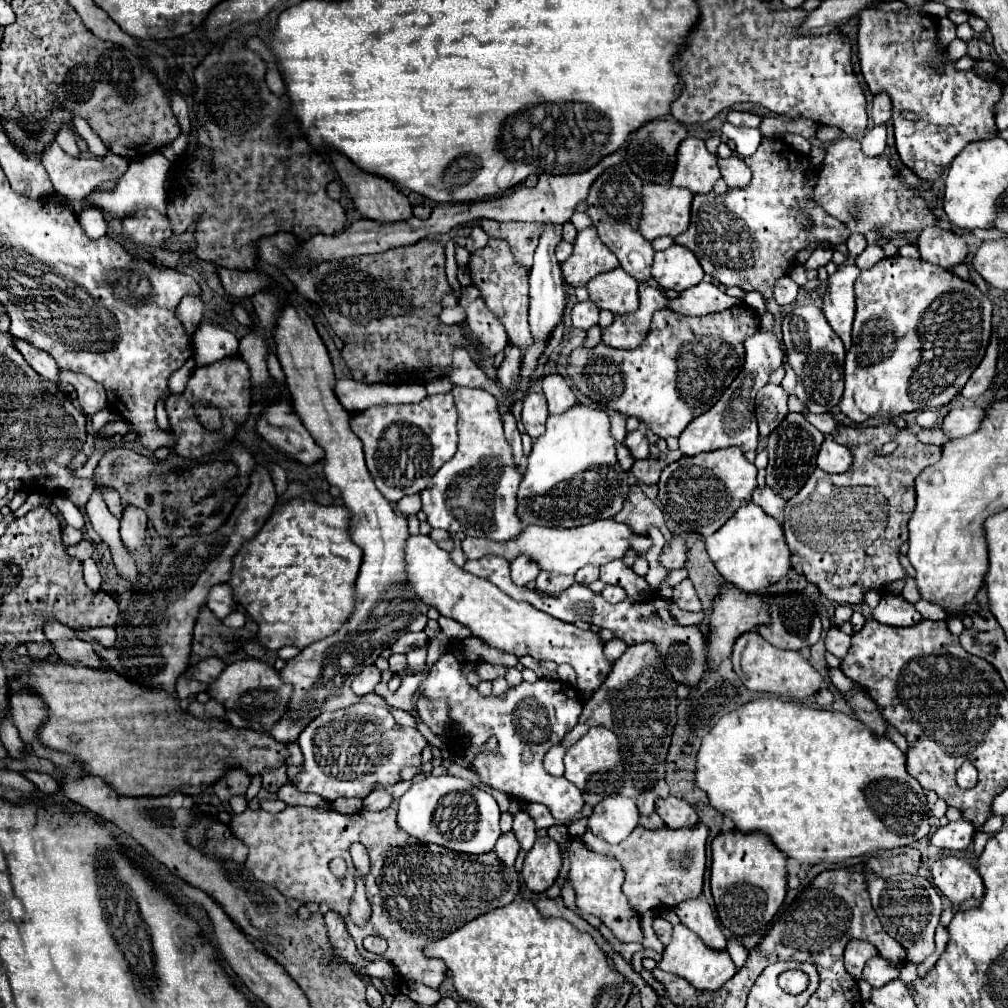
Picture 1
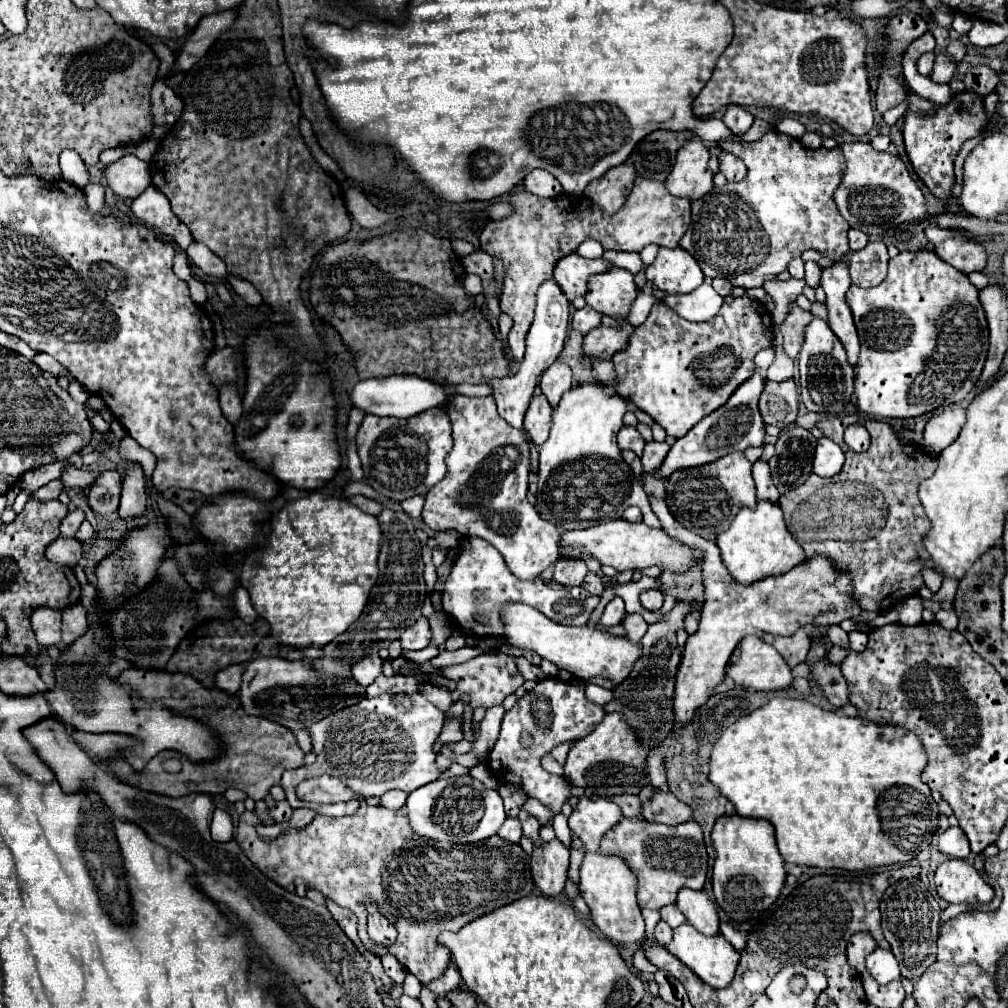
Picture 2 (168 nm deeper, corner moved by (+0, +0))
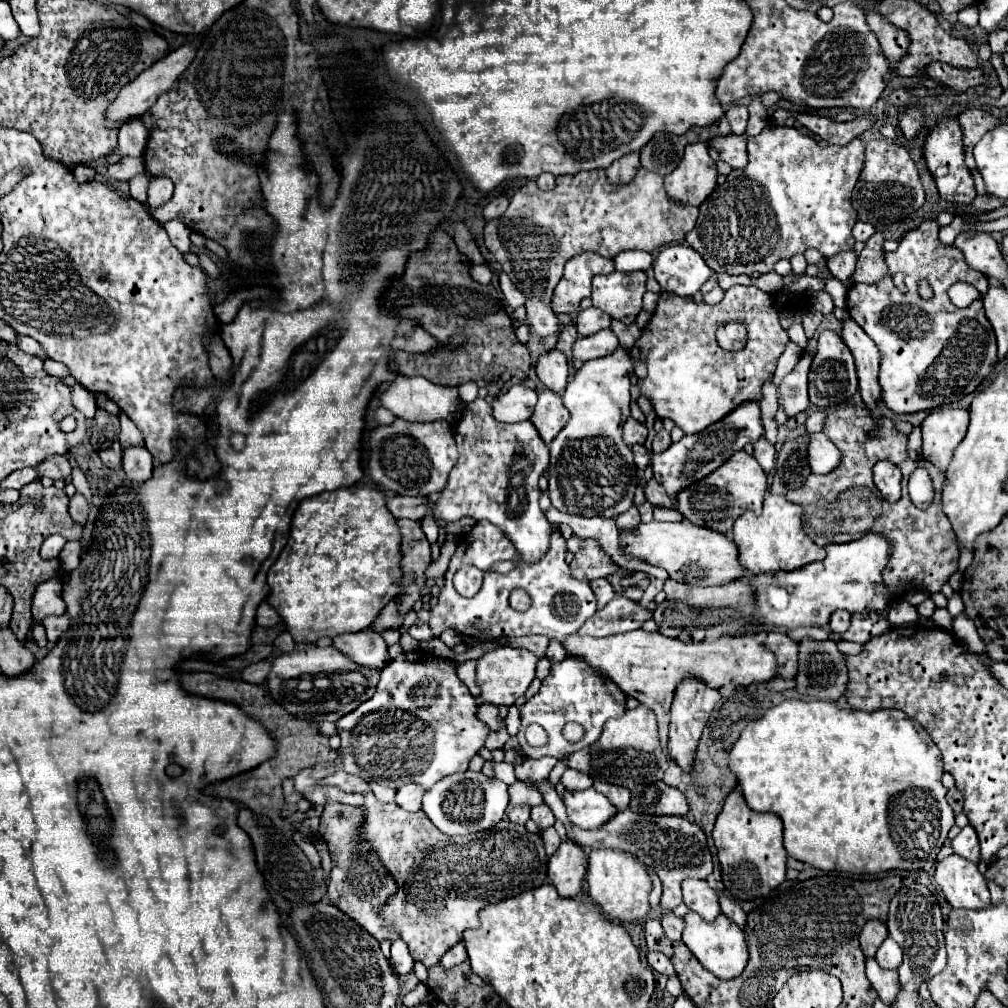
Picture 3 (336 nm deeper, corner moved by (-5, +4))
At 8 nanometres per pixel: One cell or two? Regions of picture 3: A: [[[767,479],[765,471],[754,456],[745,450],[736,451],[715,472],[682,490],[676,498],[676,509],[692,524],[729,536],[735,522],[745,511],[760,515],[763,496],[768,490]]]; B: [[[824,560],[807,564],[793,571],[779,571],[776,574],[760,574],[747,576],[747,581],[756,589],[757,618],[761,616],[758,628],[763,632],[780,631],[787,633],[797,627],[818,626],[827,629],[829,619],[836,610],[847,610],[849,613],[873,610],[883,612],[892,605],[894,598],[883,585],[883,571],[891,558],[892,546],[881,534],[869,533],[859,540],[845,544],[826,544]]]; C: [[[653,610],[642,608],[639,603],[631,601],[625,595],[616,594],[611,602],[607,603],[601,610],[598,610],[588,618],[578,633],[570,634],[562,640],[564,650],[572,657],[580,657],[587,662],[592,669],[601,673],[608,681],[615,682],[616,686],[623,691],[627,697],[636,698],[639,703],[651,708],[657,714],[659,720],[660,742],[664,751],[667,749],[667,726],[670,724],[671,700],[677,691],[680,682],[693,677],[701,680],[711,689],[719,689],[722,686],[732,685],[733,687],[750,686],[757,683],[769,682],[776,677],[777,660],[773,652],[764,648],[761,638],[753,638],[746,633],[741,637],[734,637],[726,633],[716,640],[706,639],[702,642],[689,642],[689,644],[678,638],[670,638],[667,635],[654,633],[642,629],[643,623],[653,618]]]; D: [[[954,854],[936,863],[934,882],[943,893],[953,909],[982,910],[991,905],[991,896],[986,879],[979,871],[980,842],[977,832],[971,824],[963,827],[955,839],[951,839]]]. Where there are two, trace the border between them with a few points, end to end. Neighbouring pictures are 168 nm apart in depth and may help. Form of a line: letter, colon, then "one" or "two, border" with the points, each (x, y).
A: one
B: one
C: two, border (641, 629), (637, 628), (622, 633), (614, 633), (605, 637), (577, 633)
D: two, border (954, 853), (965, 857), (976, 864)

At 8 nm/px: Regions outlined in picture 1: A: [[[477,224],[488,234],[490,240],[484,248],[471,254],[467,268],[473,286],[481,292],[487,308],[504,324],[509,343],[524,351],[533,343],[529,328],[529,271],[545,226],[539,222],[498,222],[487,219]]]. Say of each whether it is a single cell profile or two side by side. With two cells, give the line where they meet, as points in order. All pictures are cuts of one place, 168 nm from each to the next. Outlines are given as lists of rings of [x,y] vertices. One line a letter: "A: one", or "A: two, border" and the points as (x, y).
A: two, border (490, 239), (501, 238), (508, 246), (514, 260), (528, 271)

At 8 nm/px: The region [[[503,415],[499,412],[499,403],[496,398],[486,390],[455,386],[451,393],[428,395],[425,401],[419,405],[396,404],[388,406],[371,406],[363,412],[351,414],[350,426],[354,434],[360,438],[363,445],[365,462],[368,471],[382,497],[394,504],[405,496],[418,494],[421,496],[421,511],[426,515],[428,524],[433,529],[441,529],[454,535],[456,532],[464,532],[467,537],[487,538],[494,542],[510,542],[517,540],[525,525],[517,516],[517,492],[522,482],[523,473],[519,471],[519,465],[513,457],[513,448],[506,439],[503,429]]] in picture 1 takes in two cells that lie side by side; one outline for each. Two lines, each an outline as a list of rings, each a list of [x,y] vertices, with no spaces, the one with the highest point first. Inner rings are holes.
[[[455,386],[451,393],[458,416],[458,446],[453,458],[445,462],[429,481],[426,489],[420,492],[421,511],[428,518],[431,528],[446,530],[450,535],[464,532],[467,537],[487,538],[500,543],[517,540],[525,527],[517,516],[517,492],[523,473],[519,471],[519,465],[513,457],[513,448],[506,439],[503,429],[504,416],[499,412],[499,403],[486,390]]]
[[[452,393],[428,395],[419,405],[371,406],[351,414],[350,426],[363,445],[368,471],[382,497],[394,504],[405,496],[420,494],[438,470],[453,458],[458,446],[457,411]]]

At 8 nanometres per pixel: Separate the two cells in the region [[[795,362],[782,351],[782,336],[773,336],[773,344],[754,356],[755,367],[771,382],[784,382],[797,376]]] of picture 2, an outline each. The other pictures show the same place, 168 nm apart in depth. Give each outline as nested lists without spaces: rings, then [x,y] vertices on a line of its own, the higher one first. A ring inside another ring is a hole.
[[[773,336],[773,344],[775,347],[776,355],[774,362],[768,368],[767,381],[771,382],[784,382],[797,376],[797,368],[795,362],[782,351],[782,336]]]
[[[772,344],[770,347],[760,350],[760,352],[757,352],[756,356],[754,356],[755,367],[760,370],[760,374],[762,374],[764,378],[767,378],[768,368],[772,365],[772,362],[774,362],[773,360],[776,355],[775,347],[776,346]]]

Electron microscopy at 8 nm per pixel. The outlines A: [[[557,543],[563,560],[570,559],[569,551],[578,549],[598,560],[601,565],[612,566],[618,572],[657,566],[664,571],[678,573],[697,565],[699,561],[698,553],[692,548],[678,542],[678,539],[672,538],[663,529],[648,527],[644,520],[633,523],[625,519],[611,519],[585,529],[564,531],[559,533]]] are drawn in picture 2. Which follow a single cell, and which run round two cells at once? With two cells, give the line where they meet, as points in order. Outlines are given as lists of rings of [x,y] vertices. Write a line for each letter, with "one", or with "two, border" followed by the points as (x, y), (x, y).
A: one

